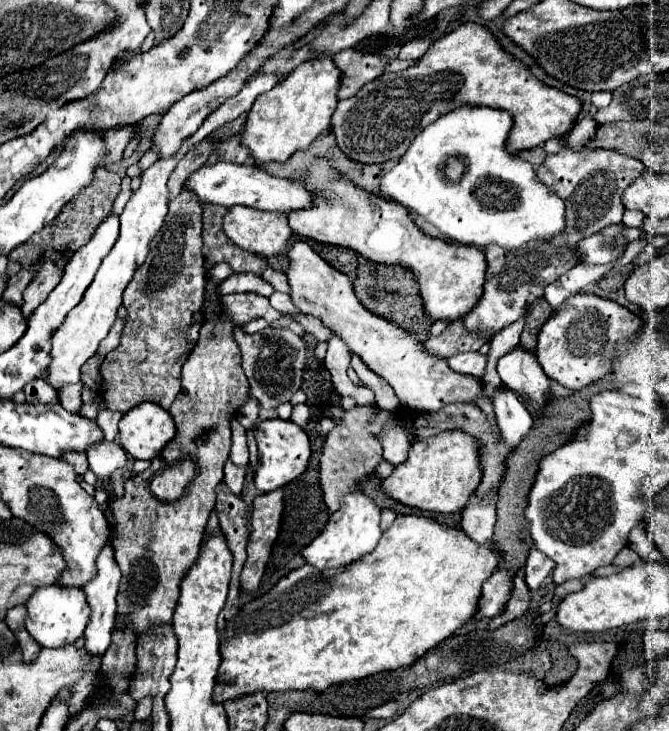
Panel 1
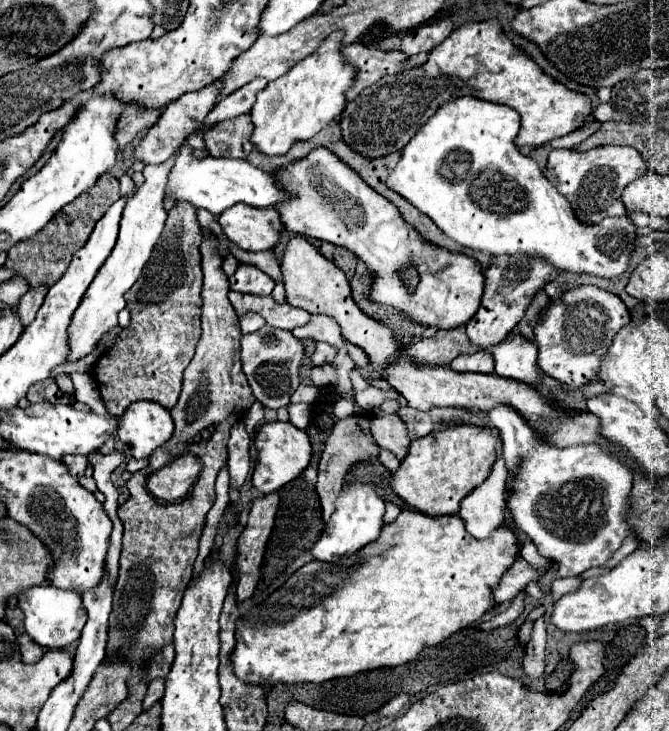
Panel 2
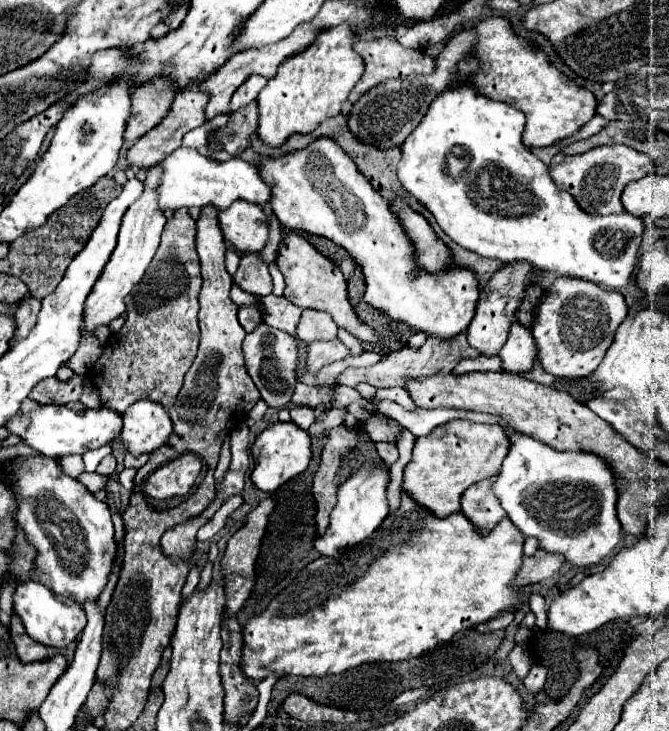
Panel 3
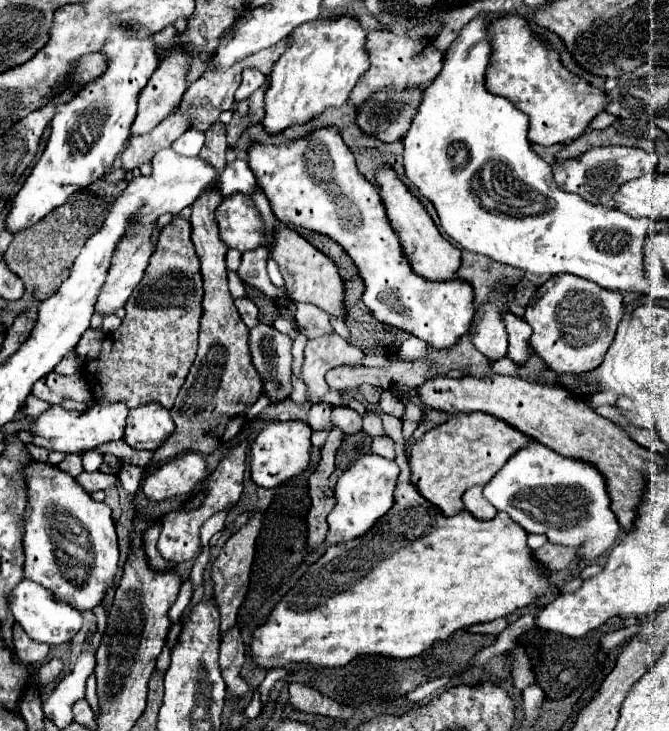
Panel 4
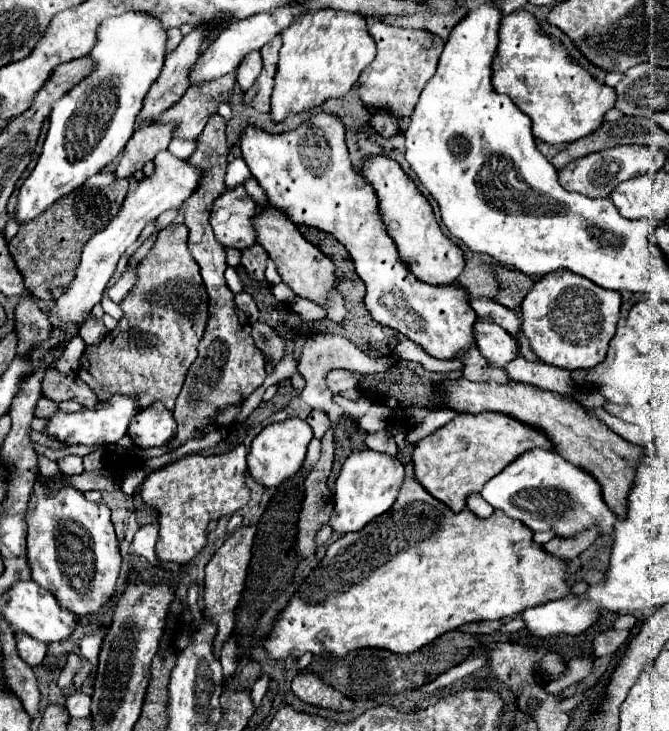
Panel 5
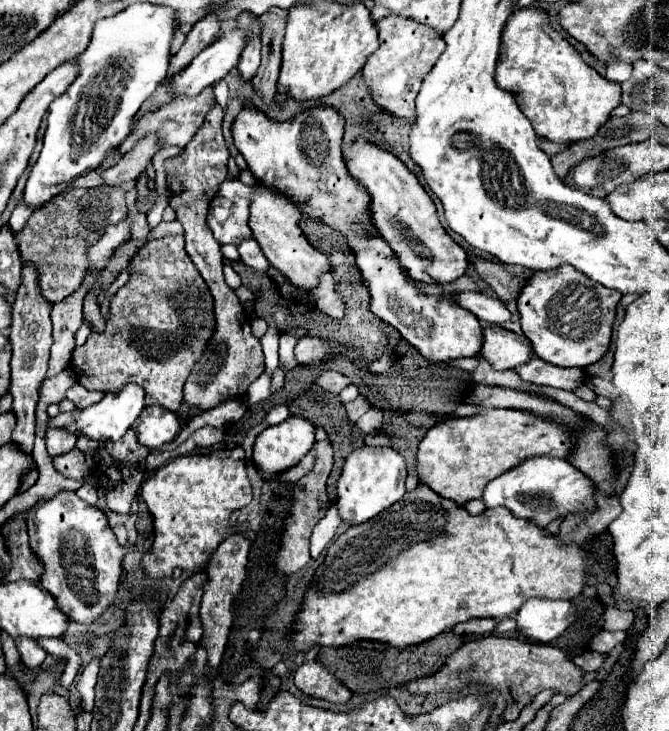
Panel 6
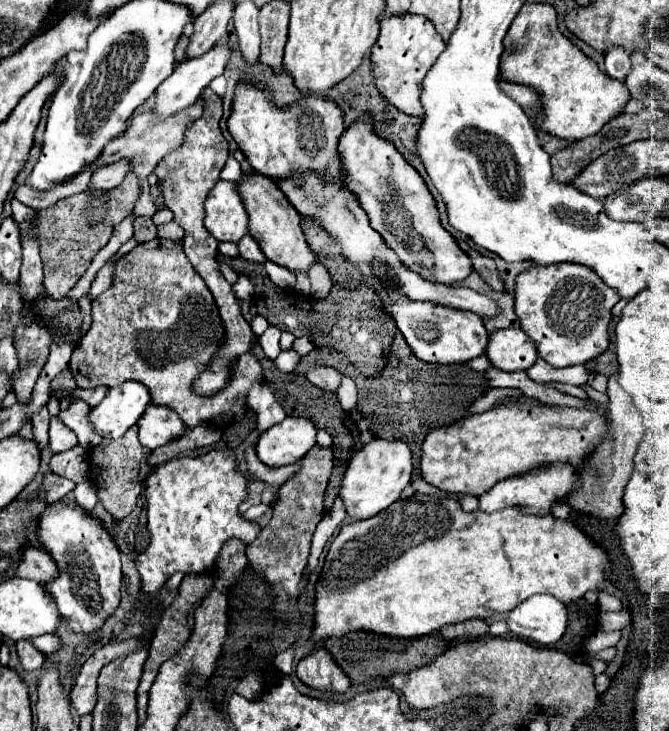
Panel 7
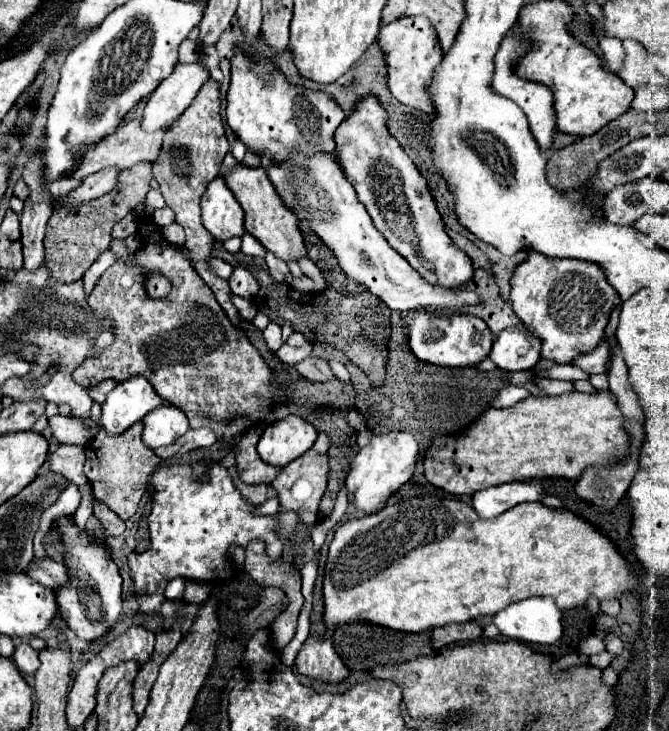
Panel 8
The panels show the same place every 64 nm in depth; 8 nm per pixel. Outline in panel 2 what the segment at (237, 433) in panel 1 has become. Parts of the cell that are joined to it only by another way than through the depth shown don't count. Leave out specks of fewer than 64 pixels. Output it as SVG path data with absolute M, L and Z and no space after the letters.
M236 422L232 426L232 436L228 442L228 470L230 484L240 488L250 470L250 438L244 422Z

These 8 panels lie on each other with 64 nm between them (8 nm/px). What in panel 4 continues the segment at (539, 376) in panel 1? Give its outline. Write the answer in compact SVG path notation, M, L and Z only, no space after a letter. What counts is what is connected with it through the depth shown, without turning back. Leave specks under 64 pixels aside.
M504 314L506 320L506 330L508 330L508 358L518 364L524 366L528 356L530 356L530 328L526 324L526 320L516 318L514 314Z

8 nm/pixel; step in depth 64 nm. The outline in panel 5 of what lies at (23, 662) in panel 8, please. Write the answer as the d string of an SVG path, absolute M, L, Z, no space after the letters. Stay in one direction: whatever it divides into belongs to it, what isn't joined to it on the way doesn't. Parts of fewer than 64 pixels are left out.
M16 632L16 646L18 646L18 654L20 658L28 664L28 666L38 666L42 664L48 646L44 642L32 640L28 636L24 636L24 632Z

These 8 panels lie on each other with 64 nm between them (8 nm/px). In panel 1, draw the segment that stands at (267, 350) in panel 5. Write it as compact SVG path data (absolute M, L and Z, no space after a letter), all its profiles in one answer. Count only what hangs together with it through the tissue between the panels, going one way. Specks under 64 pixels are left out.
M234 328L236 344L242 354L242 368L250 382L250 392L258 400L262 408L276 408L282 402L288 402L292 394L302 384L302 372L306 364L306 344L302 336L286 330L286 328L266 328L260 334L246 334L242 328Z

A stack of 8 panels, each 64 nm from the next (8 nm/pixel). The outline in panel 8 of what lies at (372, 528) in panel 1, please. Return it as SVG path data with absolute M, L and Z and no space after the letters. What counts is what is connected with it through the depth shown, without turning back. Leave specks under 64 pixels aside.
M390 432L374 436L364 448L360 448L356 458L350 462L350 472L346 476L350 504L354 504L364 514L374 514L382 510L388 498L414 476L418 452L420 446L410 432Z

